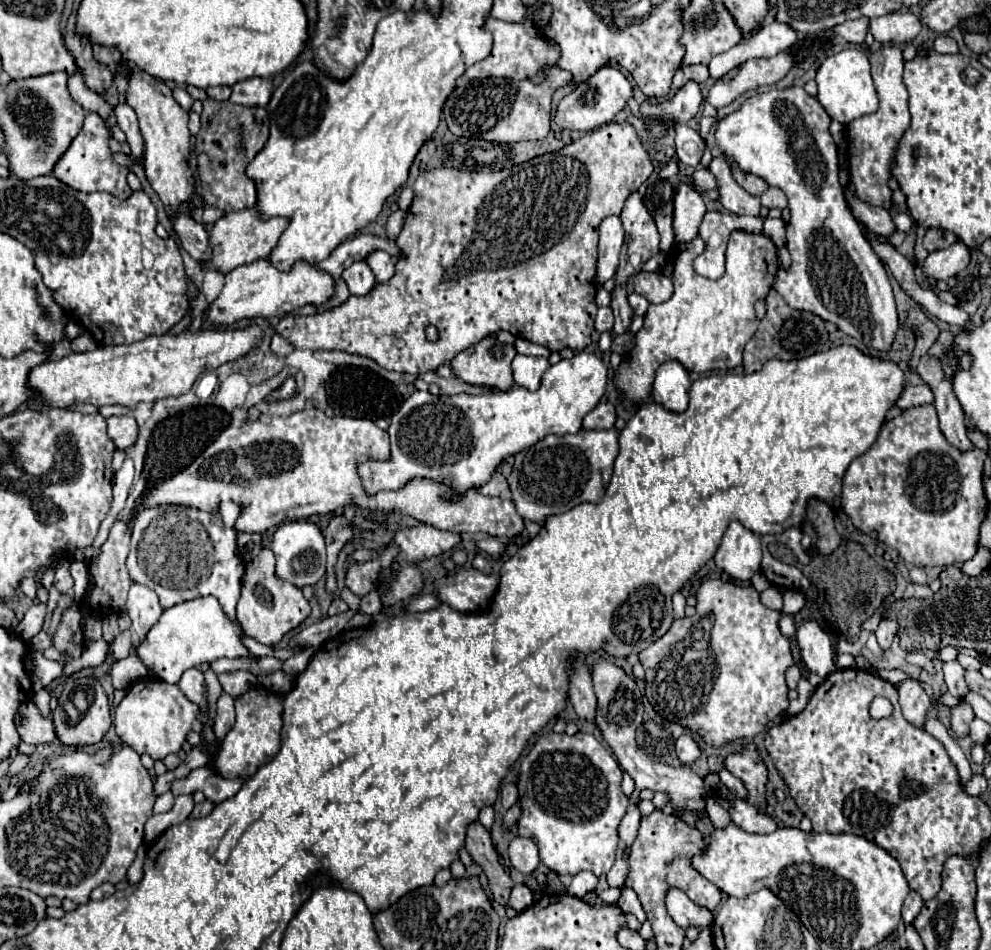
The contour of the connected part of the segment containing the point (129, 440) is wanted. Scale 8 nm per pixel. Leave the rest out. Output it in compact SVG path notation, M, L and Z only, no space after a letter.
M121 415L121 417L109 417L107 419L107 435L115 443L117 449L129 449L135 445L139 437L139 427L133 415Z

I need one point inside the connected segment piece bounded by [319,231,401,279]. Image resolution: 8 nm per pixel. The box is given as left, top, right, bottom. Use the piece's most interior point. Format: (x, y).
(357, 247)

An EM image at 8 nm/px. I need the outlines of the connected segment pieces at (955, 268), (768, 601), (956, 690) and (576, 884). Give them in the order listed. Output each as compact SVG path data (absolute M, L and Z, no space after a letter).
M957 241L957 243L953 243L947 249L929 253L927 259L923 261L923 273L929 279L947 281L947 279L959 275L961 271L965 271L969 261L971 261L969 245L965 245L963 241Z
M769 587L761 593L761 603L773 611L781 611L783 609L783 597L775 587Z
M942 661L942 668L948 692L954 697L963 699L969 692L964 678L965 669L957 661Z
M581 871L581 873L577 873L577 875L573 877L573 883L569 885L567 891L569 891L573 897L583 899L585 893L589 893L589 891L595 889L595 885L597 885L597 877L595 877L591 871Z

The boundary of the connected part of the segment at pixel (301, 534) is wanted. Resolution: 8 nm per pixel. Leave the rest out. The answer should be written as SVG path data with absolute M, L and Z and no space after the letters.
M307 521L283 523L281 527L277 527L273 535L271 549L277 557L277 567L275 567L277 579L289 581L295 587L303 589L305 585L315 585L325 575L325 539L319 527L313 523L307 523Z

